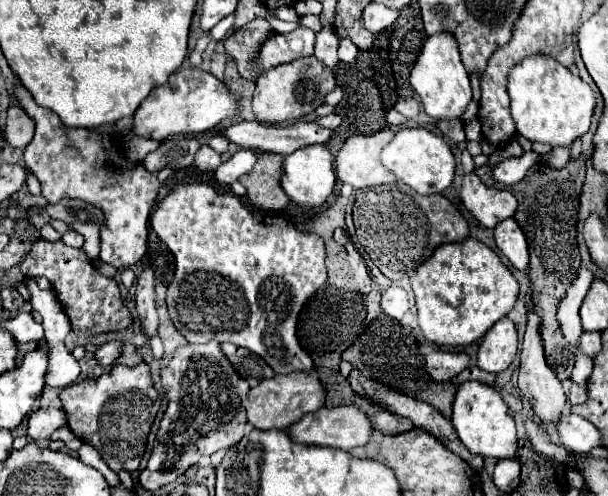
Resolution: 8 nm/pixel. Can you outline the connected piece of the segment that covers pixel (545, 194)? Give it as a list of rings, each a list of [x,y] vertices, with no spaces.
[[[580,155],[578,159],[568,161],[562,169],[552,169],[548,163],[536,163],[528,169],[526,177],[520,183],[508,187],[518,199],[514,219],[522,227],[530,249],[528,275],[532,281],[532,301],[536,303],[536,307],[540,307],[540,315],[544,319],[544,327],[540,331],[544,339],[546,361],[560,381],[570,379],[574,359],[568,341],[564,339],[564,335],[560,335],[560,325],[556,323],[556,303],[560,303],[564,291],[572,285],[572,279],[576,279],[580,269],[580,255],[576,245],[576,215],[578,197],[586,175],[586,159],[586,155]]]

